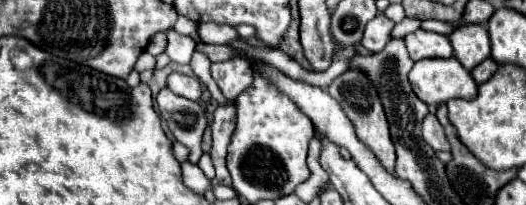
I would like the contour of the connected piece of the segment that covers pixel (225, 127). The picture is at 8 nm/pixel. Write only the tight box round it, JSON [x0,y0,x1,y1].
[211,106,235,186]

